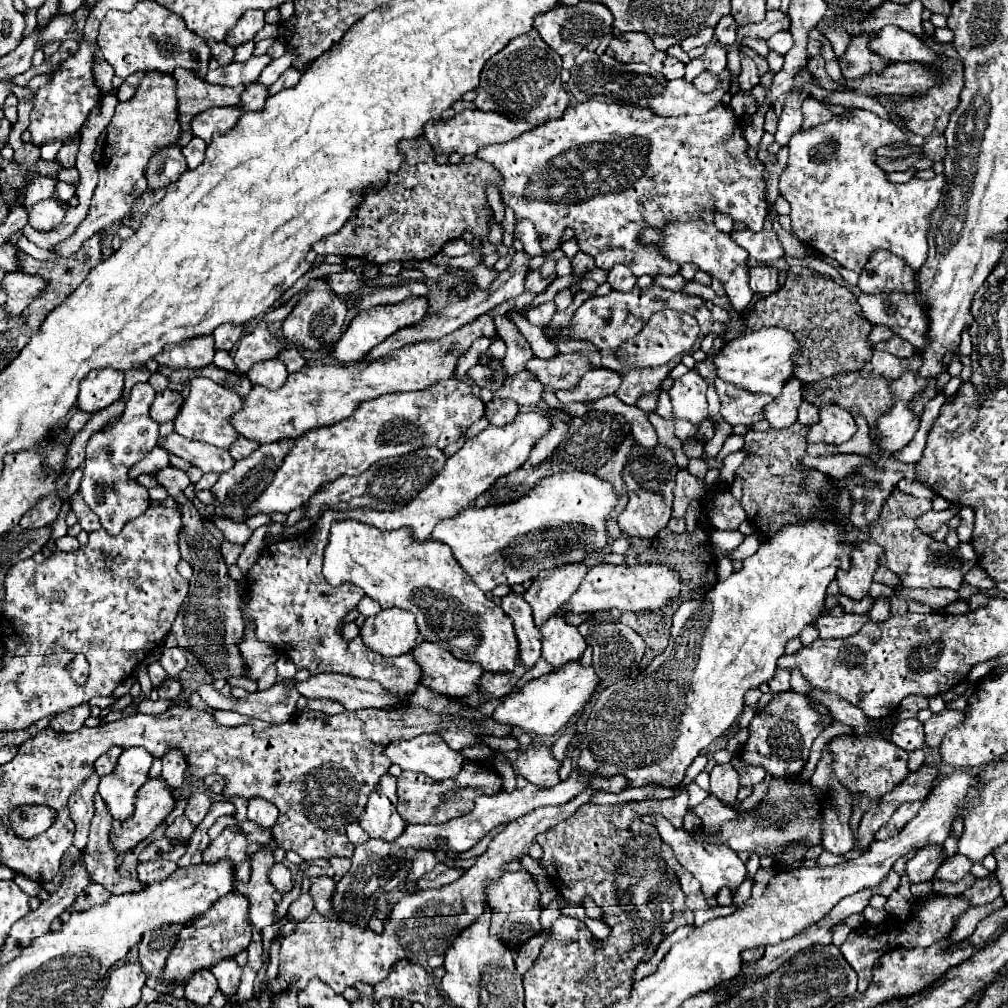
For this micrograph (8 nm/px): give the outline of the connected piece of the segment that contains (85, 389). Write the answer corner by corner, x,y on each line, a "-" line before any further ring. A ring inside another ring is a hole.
114,369
90,371
80,383
80,395
76,403
76,411
96,413
122,397
124,391
124,373

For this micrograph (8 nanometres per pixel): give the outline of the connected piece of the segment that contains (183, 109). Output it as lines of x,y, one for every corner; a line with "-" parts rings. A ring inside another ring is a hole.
174,69
174,77
178,81
178,117
182,131
190,131
190,121
194,115
224,105
238,105
240,95
244,93
244,85
240,87
224,87
224,85
208,85
194,71

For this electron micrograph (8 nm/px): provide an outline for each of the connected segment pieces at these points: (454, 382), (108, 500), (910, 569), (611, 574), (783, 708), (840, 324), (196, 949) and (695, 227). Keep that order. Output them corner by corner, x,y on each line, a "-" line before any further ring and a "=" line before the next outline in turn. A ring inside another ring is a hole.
458,377
436,383
434,387
424,389
424,391
382,395
378,399
366,401
366,403
362,403
362,407
358,407
358,411
350,419
344,419
344,421
330,425
330,427
320,427
318,431
310,431
310,435
304,435
302,439
298,439
298,443
294,443
294,447
286,455
282,467
276,471
270,487
266,491
262,491
262,495
250,505
248,515
272,513
272,511
290,513
292,509
306,505
308,499
318,491
318,487
322,487
322,483
334,481
340,475
360,475
372,463
376,463
384,457
408,455
412,451
418,451
420,447
430,447
430,445
434,445
438,449
446,449
448,445
452,445
460,437
464,437
466,429
482,417
484,417
482,399
472,395
472,387
464,381
460,381
=
136,383
130,399
126,401
124,413
114,423
96,431
86,445
84,477
80,483
80,491
86,505
100,517
102,527
110,535
118,535
130,519
140,517
150,507
148,489
136,479
130,479
130,469
134,463
142,461
158,443
158,423
148,413
154,397
156,391
150,383
=
898,487
892,489
890,497
884,501
882,511
878,515
878,521
868,521
864,517
864,497
852,495
852,513
850,521
860,529
860,533
870,539
872,543
878,543
880,547
886,549
886,555
882,557
882,565
894,571
904,587
948,587
948,589
958,589
962,585
962,575
978,563
978,557
974,553
974,547
970,543
960,543
957,547
958,553
954,553
952,548
946,543
934,541
930,535
922,533
916,525
916,519
924,515
926,511
932,509
930,499
916,499
=
594,565
584,581
580,583
580,589
570,597
570,603
562,607
562,611
576,611
576,613
596,613
596,611
648,611
658,613
664,607
668,607
672,601
680,597
682,579
680,575
666,567
666,565
=
784,691
778,697
774,697
762,711
756,713
756,717
750,723
748,741
738,753
738,759
746,765
764,767
766,773
770,773
774,779
794,777
804,769
814,739
826,727
824,721
826,719
820,717
820,713
808,705
808,699
804,695
=
790,267
786,283
778,289
778,295
758,301
746,315
746,327
750,331
760,331
764,327
792,331
804,345
796,371
796,377
802,383
826,379
842,371
854,371
862,367
862,363
868,363
874,353
874,345
868,343
872,323
862,317
856,297
846,287
836,285
830,277
806,267
=
234,891
234,895
218,899
218,903
214,903
214,907
206,911
206,915
200,915
198,919
190,921
180,931
178,945
172,949
162,969
160,979
168,985
168,989
174,989
176,983
188,983
194,973
208,969
226,957
234,957
240,949
246,949
248,943
252,941
252,923
248,919
248,911
250,911
248,897
=
670,223
666,229
662,231
646,231
642,233
642,241
644,243
658,243
658,247
662,247
662,253
670,259
676,259
676,263
696,263
702,271
710,273
712,277
720,279
726,295
730,297
730,303
736,311
746,309
747,305
753,297
752,292
746,292
749,289
750,267
748,267
748,255
746,251
736,245
728,233
718,231
714,225
706,225
706,223

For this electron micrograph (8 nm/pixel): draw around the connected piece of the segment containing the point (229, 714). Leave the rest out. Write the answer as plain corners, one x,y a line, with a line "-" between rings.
216,709
212,715
214,715
214,719
216,719
218,725
226,725
226,727
238,727
238,725
250,723
248,717
244,717
244,715
240,715
240,713
234,713
234,711

